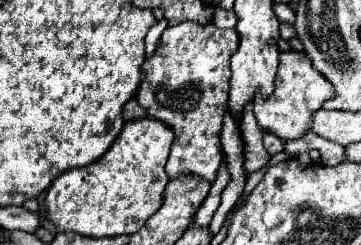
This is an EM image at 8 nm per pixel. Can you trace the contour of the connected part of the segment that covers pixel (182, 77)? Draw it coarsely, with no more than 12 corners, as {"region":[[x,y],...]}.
{"region":[[168,27],[136,101],[174,131],[166,173],[214,183],[236,29]]}

